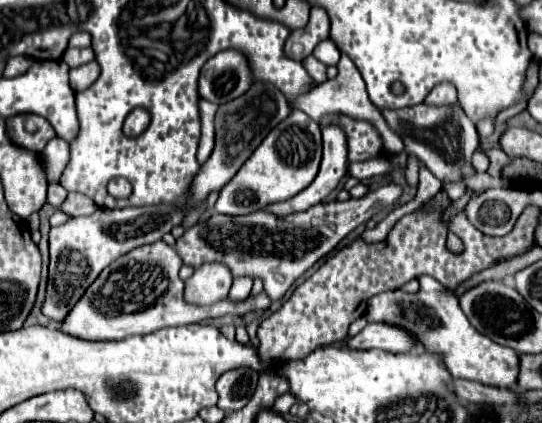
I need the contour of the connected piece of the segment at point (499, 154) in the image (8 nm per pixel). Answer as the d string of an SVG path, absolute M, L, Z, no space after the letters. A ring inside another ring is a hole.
M492 149L486 155L490 157L490 169L488 169L488 173L494 175L494 177L498 177L500 175L500 169L508 163L508 155L502 149Z

